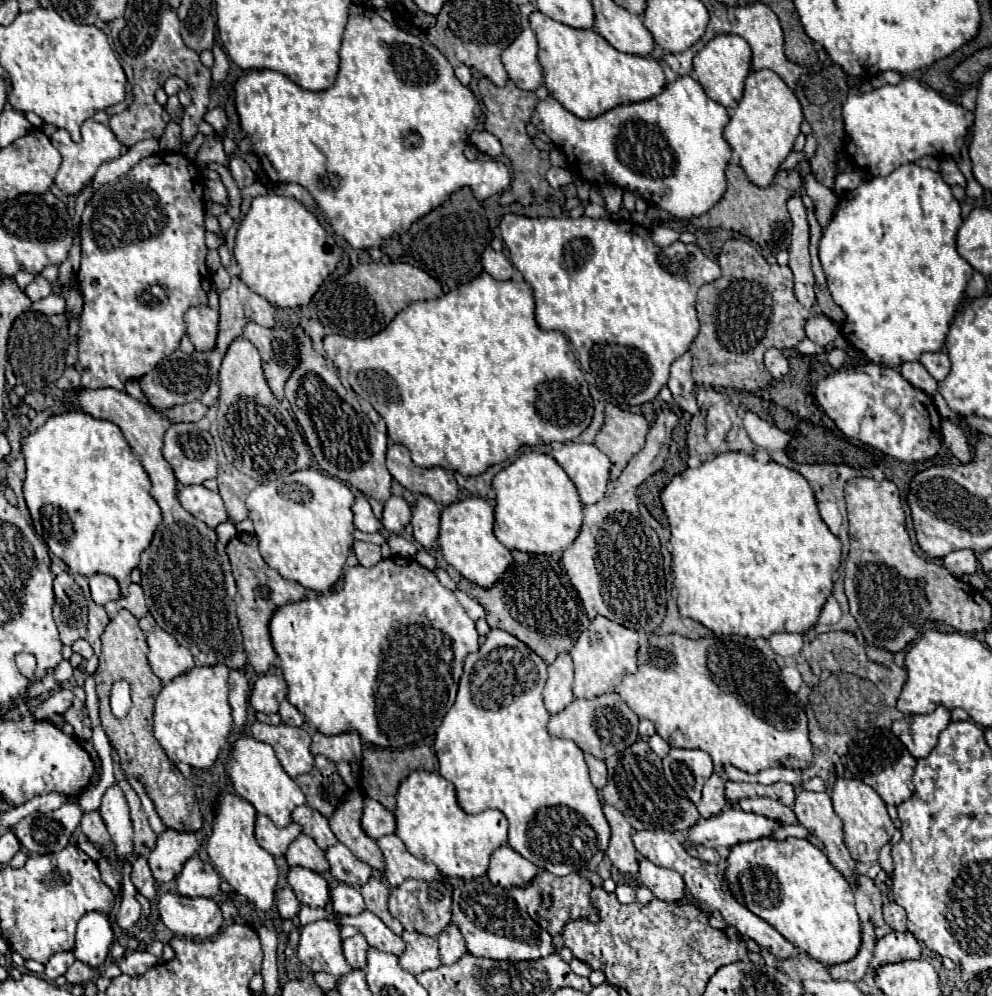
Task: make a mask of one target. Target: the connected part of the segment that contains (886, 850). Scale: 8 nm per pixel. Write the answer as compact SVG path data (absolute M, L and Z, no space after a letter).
M884 845L882 847L879 852L878 862L883 867L883 871L890 876L891 871L893 871L893 865L891 865L891 845Z

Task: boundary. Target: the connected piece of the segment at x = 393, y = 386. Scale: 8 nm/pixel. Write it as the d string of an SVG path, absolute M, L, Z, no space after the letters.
M483 271L479 279L473 279L471 283L463 283L463 287L457 287L455 291L449 291L441 295L439 299L409 303L391 323L379 331L379 335L367 337L367 339L347 339L345 335L327 335L323 339L323 347L327 351L327 357L335 363L339 377L349 381L353 391L369 401L375 411L383 417L387 425L387 435L393 443L401 443L411 451L411 459L419 467L443 467L451 471L459 471L461 475L481 475L489 465L503 463L511 455L517 453L521 445L543 445L549 441L571 441L575 439L591 421L593 417L593 399L587 389L587 381L579 369L577 357L569 341L561 331L541 331L535 323L535 303L533 303L533 291L525 281L497 281L491 275Z

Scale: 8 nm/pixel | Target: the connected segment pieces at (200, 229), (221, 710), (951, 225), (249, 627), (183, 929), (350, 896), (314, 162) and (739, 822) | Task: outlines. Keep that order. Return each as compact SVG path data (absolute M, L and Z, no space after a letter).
M157 153L151 157L141 159L137 165L133 165L131 173L125 177L119 177L111 185L103 185L97 189L87 203L83 211L83 259L81 267L77 271L77 283L83 297L83 313L79 315L79 361L77 371L81 373L81 387L99 389L99 387L113 387L117 391L125 389L125 383L129 379L141 379L147 375L163 357L171 355L175 349L179 349L179 341L185 335L185 321L183 313L199 303L207 303L207 293L211 289L211 281L205 275L205 209L203 209L203 179L199 171L193 167L193 163L179 155L179 153Z
M225 665L193 667L165 683L155 699L153 735L171 761L181 761L197 769L209 769L225 747L233 727L229 705L229 669Z
M915 163L901 165L893 173L889 173L887 177L873 177L871 181L863 181L857 189L849 191L845 195L845 199L841 201L837 213L833 215L831 223L827 225L827 229L823 231L823 237L819 241L819 261L823 265L823 273L827 277L827 287L833 295L835 303L847 315L847 319L841 327L843 337L857 351L861 351L869 361L895 369L907 361L917 361L921 357L921 353L925 353L925 351L939 351L943 347L947 331L949 331L949 323L953 319L953 313L962 302L967 281L971 279L971 273L973 273L973 267L955 249L955 235L957 235L959 225L961 225L961 209L959 209L959 201L953 197L951 189L949 189L949 185L943 181L943 177L939 173L935 173L931 169L923 169Z
M237 533L229 543L227 543L227 555L233 565L233 577L237 581L237 617L239 617L239 627L243 635L243 647L249 665L261 675L271 669L271 665L277 661L277 653L271 645L269 637L269 619L273 611L285 603L301 601L307 595L307 589L295 581L283 579L275 569L267 567L263 557L259 555L257 549L257 539L251 533Z
M163 893L157 903L157 911L165 927L179 937L205 939L219 931L223 915L213 899L185 897L179 893Z
M337 883L335 887L331 887L329 895L331 895L333 911L339 915L357 915L365 909L359 889L355 889L347 883Z
M351 5L349 7L349 19L347 19L345 33L343 33L343 41L341 41L341 49L339 49L339 57L341 57L341 63L339 63L339 73L335 77L335 83L325 91L315 93L315 91L301 89L293 81L289 81L285 75L271 71L271 69L245 71L237 79L233 89L235 89L235 109L237 109L237 115L241 121L241 129L251 139L251 149L259 157L266 175L273 183L297 183L303 189L307 189L311 193L311 197L315 199L317 207L327 215L331 229L339 237L343 237L353 249L379 247L391 235L407 231L413 221L427 215L431 209L439 207L453 191L457 191L461 187L471 187L474 196L480 201L507 189L511 179L510 173L503 163L493 159L488 161L465 159L463 147L467 145L467 137L471 135L471 131L477 123L479 103L473 97L473 93L467 87L463 87L459 83L459 79L453 75L451 63L429 41L423 41L411 33L405 33L405 31L389 25L375 9L369 9L365 5Z
M733 807L727 813L723 811L691 827L687 831L687 839L713 849L729 849L743 841L771 837L773 831L777 831L779 827L781 823L777 819L767 819L763 815L745 813L743 809Z

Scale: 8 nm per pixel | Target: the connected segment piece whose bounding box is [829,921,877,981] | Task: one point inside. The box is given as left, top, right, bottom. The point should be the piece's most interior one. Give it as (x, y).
(853, 970)

